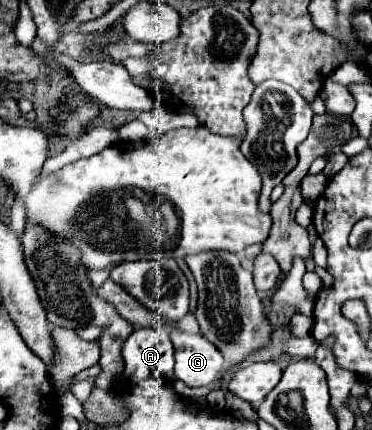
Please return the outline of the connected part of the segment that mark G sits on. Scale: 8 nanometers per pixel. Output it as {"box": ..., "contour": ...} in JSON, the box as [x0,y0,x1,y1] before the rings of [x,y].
{"box":[168,327,224,387],"contour":[[[168,327],[176,349],[176,379],[190,387],[212,385],[224,367],[220,349],[200,333],[184,333],[178,327]]]}

